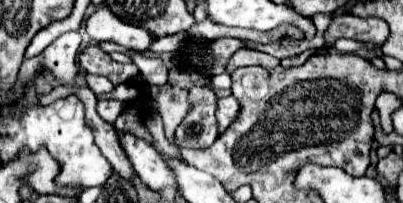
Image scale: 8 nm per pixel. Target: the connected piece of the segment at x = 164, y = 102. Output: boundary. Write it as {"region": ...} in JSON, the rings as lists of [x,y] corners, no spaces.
{"region":[[[166,86],[162,90],[162,94],[156,98],[156,102],[158,102],[158,114],[164,120],[166,138],[172,146],[176,146],[174,132],[176,132],[176,128],[191,107],[188,100],[188,91],[182,88],[174,88],[174,86]]]}

